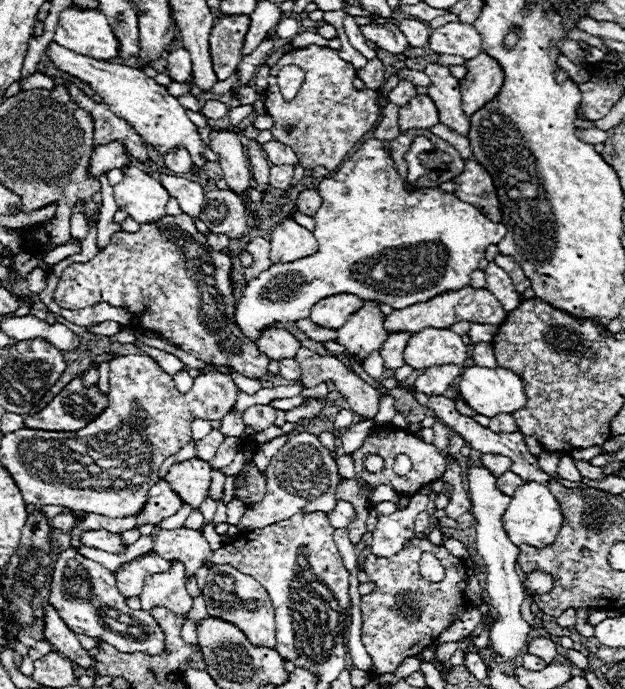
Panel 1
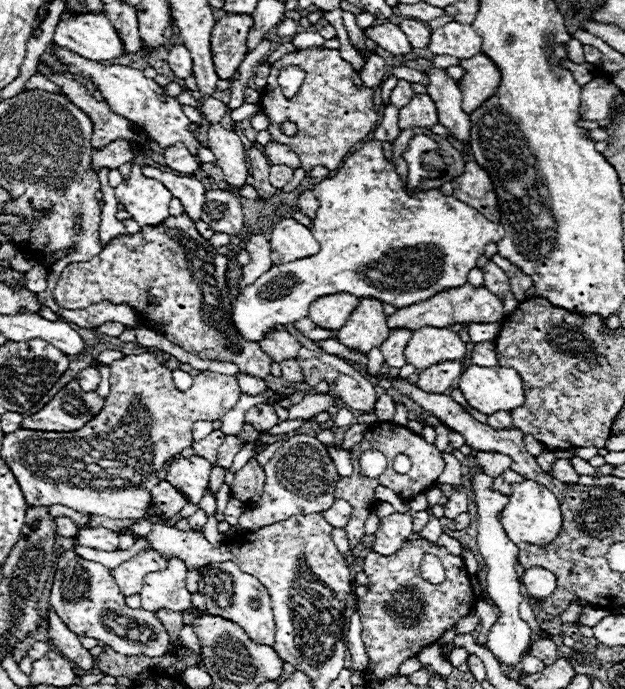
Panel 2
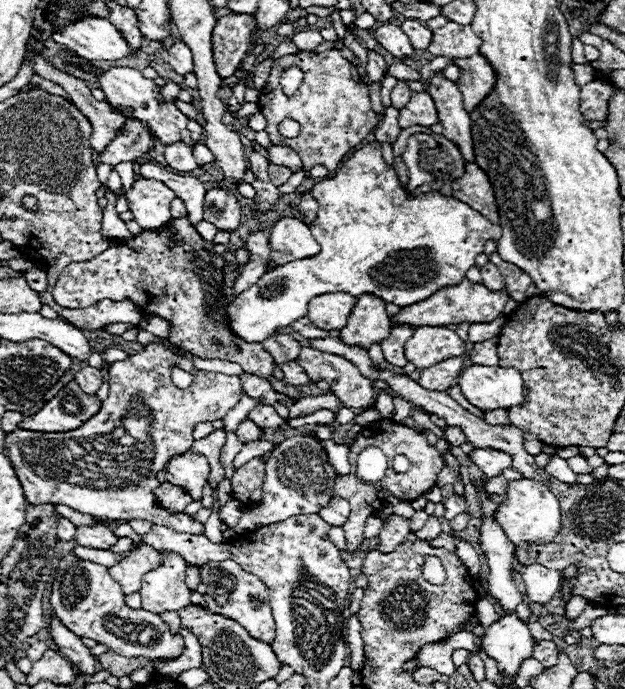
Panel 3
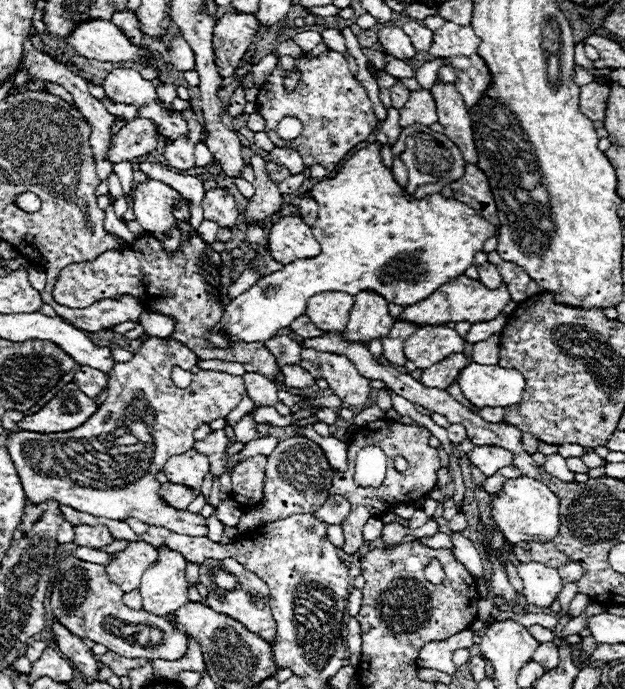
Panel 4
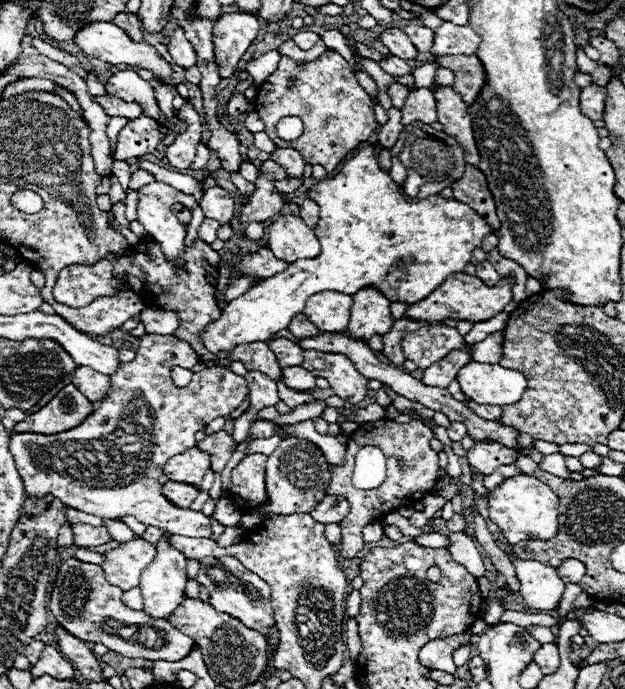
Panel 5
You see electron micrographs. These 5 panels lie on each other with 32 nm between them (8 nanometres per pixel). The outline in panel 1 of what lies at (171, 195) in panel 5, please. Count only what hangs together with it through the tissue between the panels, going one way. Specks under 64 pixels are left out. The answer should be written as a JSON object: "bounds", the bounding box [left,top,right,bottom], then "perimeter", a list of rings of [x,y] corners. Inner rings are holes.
{"bounds":[114,166,170,224],"perimeter":[[[130,166],[124,180],[114,186],[114,198],[120,210],[128,212],[138,224],[146,224],[166,216],[170,194],[158,180],[146,176],[140,168]]]}

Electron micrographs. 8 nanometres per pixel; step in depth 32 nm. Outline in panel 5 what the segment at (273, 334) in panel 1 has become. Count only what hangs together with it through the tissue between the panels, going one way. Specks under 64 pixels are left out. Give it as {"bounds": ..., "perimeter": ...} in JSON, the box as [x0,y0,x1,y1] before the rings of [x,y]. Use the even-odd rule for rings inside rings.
{"bounds":[268,338,304,368],"perimeter":[[[278,338],[278,340],[270,340],[268,344],[270,344],[272,352],[276,354],[280,368],[302,366],[302,360],[304,360],[302,358],[302,348],[296,342],[290,342],[286,338]]]}

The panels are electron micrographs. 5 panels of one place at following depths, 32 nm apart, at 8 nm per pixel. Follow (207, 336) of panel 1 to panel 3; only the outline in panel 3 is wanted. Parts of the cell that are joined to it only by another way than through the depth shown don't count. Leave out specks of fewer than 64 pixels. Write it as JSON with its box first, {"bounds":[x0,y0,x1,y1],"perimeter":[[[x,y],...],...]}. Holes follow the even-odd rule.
{"bounds":[54,218,274,378],"perimeter":[[[174,218],[170,228],[162,232],[154,230],[144,230],[142,234],[134,236],[132,240],[120,240],[116,246],[108,250],[110,254],[100,254],[90,262],[76,262],[70,264],[62,270],[56,286],[54,286],[54,300],[60,306],[66,308],[86,308],[90,304],[96,304],[104,298],[110,300],[124,300],[130,298],[136,306],[142,308],[144,314],[156,314],[172,322],[170,330],[170,342],[190,350],[190,354],[200,356],[204,360],[208,358],[218,358],[218,360],[228,360],[236,362],[242,366],[244,372],[248,374],[258,374],[262,378],[268,378],[274,374],[274,358],[264,350],[260,342],[244,342],[236,338],[224,318],[226,318],[226,296],[222,292],[222,268],[224,268],[224,258],[212,250],[212,244],[206,242],[190,224],[188,218]],[[176,240],[176,246],[170,248],[168,242]],[[212,338],[218,338],[222,344],[214,344]]]}

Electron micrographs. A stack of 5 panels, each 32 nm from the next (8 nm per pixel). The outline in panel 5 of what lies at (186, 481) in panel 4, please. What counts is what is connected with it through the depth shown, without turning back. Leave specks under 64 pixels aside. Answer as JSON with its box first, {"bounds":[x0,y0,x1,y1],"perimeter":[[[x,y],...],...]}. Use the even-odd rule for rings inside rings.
{"bounds":[164,446,210,486],"perimeter":[[[194,446],[190,450],[184,450],[182,454],[176,454],[174,458],[170,458],[164,466],[164,474],[168,476],[168,480],[190,482],[194,486],[200,486],[202,476],[208,470],[208,466],[210,466],[210,456]]]}

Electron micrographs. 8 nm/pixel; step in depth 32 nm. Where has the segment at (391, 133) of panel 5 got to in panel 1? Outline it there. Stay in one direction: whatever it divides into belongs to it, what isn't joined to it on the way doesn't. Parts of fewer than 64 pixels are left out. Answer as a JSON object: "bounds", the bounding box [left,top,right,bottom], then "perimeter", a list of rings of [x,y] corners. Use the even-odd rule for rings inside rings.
{"bounds":[374,102,400,140],"perimeter":[[[388,102],[382,110],[382,118],[374,130],[374,138],[378,140],[394,140],[400,134],[398,128],[398,106]]]}

